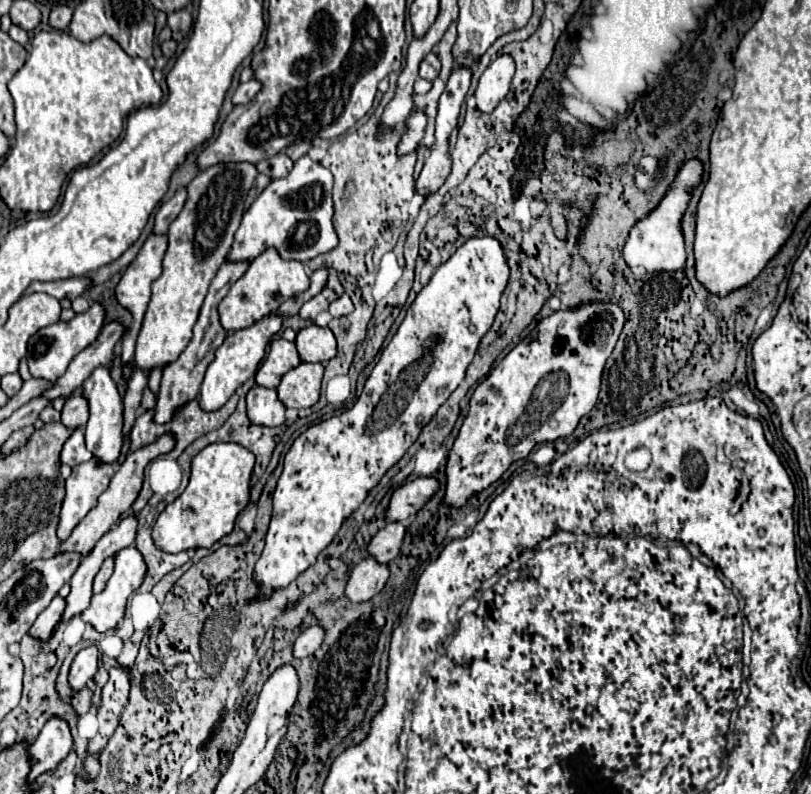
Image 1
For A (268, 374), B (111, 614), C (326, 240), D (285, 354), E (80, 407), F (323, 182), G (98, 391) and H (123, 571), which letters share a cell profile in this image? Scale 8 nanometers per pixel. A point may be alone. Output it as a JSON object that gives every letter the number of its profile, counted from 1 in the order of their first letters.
{"A":1,"B":2,"C":3,"D":1,"E":4,"F":3,"G":5,"H":2}

